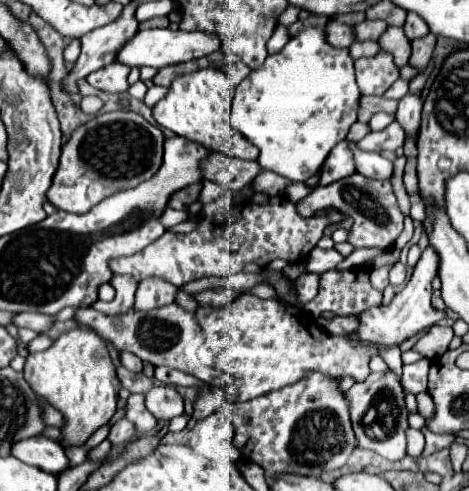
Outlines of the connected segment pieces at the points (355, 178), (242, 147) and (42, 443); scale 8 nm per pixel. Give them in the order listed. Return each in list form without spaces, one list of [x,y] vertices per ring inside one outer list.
[[[353,174],[353,176],[347,176],[347,178],[337,180],[333,184],[319,186],[307,198],[299,200],[297,206],[299,206],[299,214],[303,214],[305,218],[313,216],[315,210],[325,208],[325,206],[333,206],[333,208],[341,210],[343,214],[349,214],[353,218],[349,242],[355,248],[363,248],[363,246],[389,248],[389,246],[393,246],[395,238],[403,230],[403,214],[399,210],[399,204],[397,204],[393,190],[391,190],[389,180],[385,184],[385,182],[375,182],[375,180],[363,178],[361,174]]]
[[[205,68],[177,76],[171,82],[167,96],[153,106],[153,118],[157,120],[157,124],[173,130],[177,136],[199,142],[209,150],[223,152],[235,158],[255,160],[259,156],[259,148],[251,144],[247,138],[243,138],[243,134],[239,134],[229,124],[233,90],[233,82],[219,68]]]
[[[47,436],[39,438],[27,438],[27,442],[17,442],[15,450],[11,452],[25,464],[31,464],[43,472],[61,474],[69,468],[69,458],[63,450],[63,446]]]

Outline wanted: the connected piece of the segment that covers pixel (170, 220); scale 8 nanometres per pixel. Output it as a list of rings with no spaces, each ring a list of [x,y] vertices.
[[[167,208],[165,214],[163,214],[163,226],[165,228],[171,228],[175,224],[181,224],[185,220],[191,220],[191,214],[189,212],[181,212],[181,210],[173,210],[173,208]]]

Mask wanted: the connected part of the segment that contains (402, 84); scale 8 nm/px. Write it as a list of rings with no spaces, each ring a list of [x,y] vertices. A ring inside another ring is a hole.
[[[399,78],[383,96],[385,96],[385,98],[393,98],[393,100],[401,100],[401,98],[407,94],[407,90],[409,90],[407,86],[409,86],[407,80],[401,80],[401,78]]]

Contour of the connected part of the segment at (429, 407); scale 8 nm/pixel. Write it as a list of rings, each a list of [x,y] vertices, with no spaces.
[[[421,392],[417,396],[417,408],[419,408],[419,414],[423,418],[431,418],[433,416],[433,400],[431,400],[431,396],[427,392]]]

